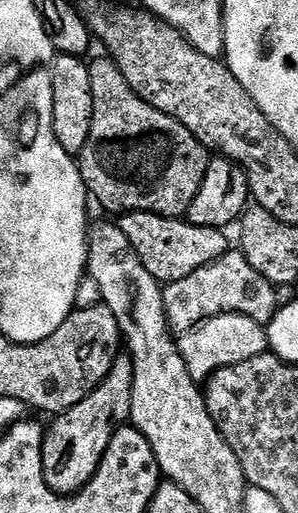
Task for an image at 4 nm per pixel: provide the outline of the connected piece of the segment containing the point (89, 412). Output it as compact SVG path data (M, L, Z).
M120 352L114 357L114 363L108 372L108 376L104 376L104 380L99 386L88 396L84 396L84 400L80 400L80 404L68 408L51 421L54 423L48 426L42 439L42 471L48 488L52 488L55 494L75 494L76 491L84 488L84 484L88 484L92 480L92 476L112 440L114 431L119 426L130 422L133 379L134 362L129 353Z

